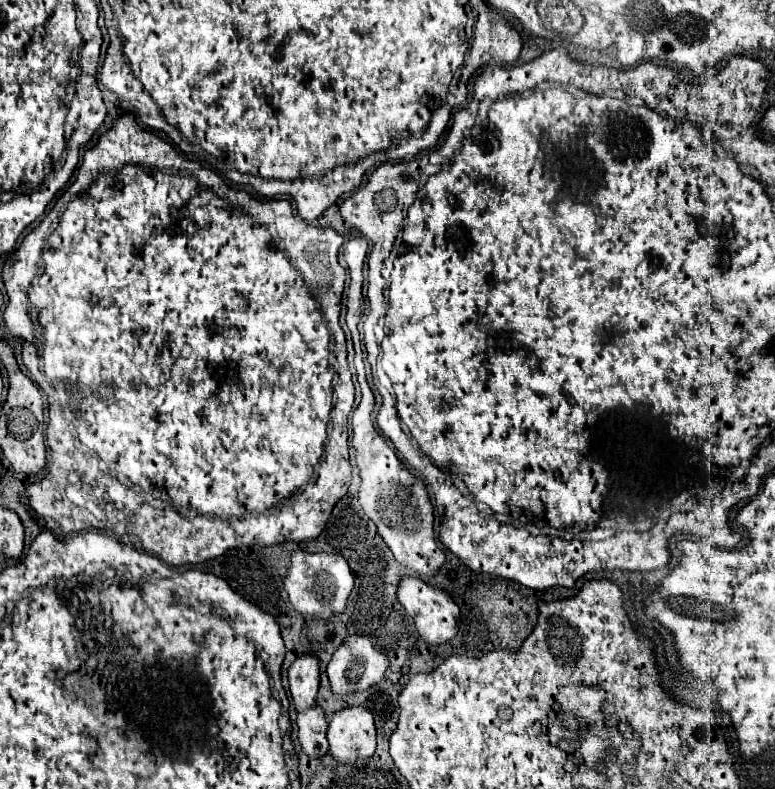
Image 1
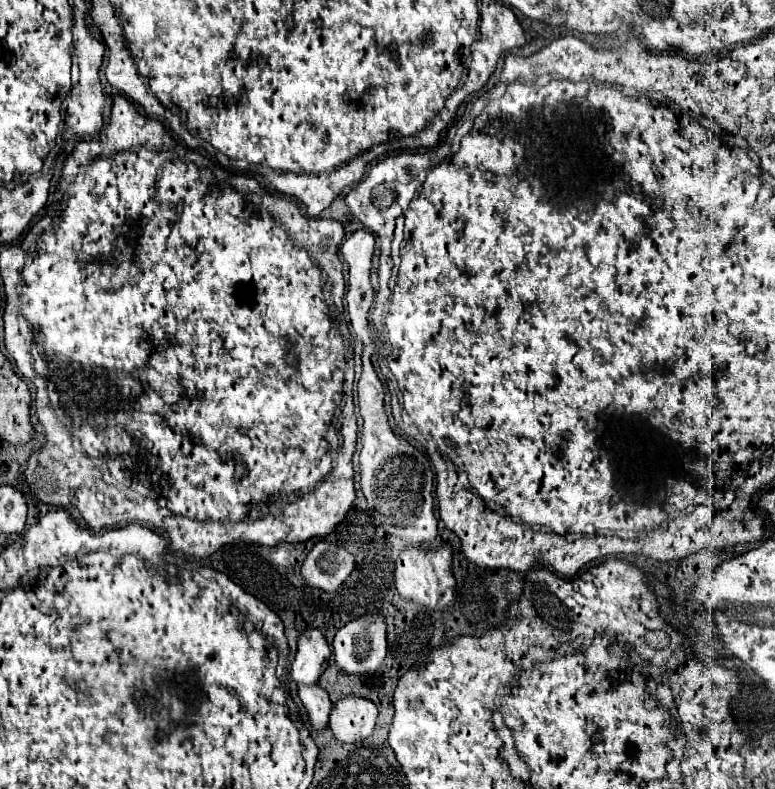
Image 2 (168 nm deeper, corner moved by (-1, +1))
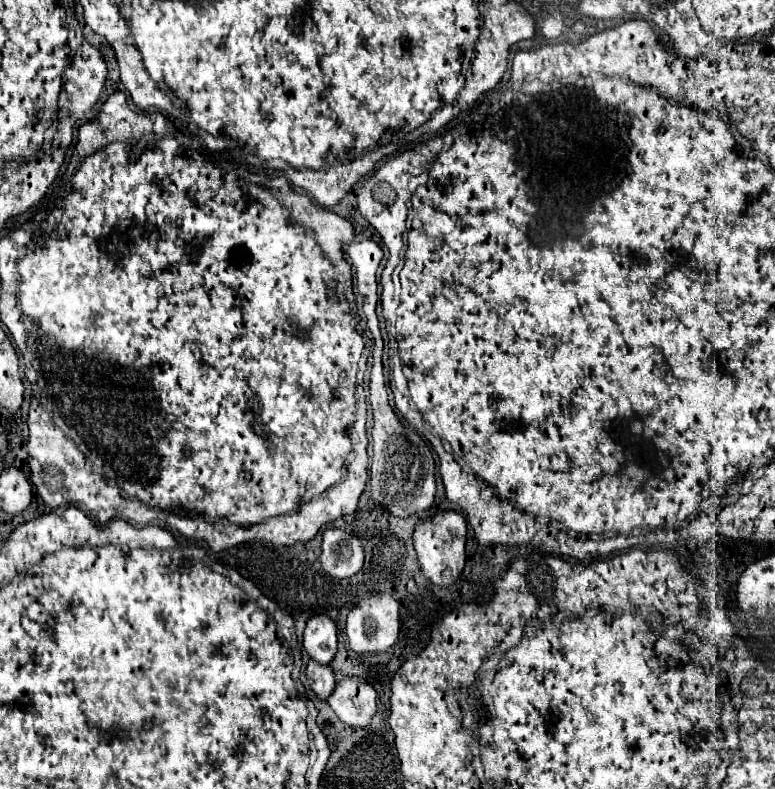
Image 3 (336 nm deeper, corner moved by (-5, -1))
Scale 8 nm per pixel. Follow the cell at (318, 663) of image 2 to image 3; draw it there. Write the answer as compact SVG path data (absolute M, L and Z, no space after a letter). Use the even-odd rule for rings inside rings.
M312 615L304 629L304 649L310 659L328 665L336 653L336 623L326 615Z

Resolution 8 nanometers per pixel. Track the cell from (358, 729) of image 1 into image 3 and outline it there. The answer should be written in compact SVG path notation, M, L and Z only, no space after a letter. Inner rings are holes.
M344 677L328 695L328 705L350 727L368 727L378 709L376 689L358 677Z

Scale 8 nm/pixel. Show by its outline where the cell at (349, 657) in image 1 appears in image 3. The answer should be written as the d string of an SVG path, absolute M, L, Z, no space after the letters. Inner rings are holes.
M370 593L360 599L360 603L348 613L346 635L350 641L350 649L358 655L362 653L382 653L392 647L398 639L400 631L400 603L390 593Z

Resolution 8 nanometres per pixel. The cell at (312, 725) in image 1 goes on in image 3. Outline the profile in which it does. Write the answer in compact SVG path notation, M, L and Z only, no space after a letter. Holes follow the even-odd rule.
M310 661L308 663L306 677L310 679L310 687L316 691L316 695L320 699L326 699L332 693L334 685L336 685L332 667L330 665L320 665L318 661Z

